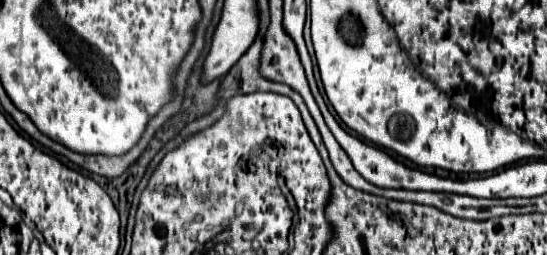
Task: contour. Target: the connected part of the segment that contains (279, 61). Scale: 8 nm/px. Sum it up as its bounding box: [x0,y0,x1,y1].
[261,22,315,106]

